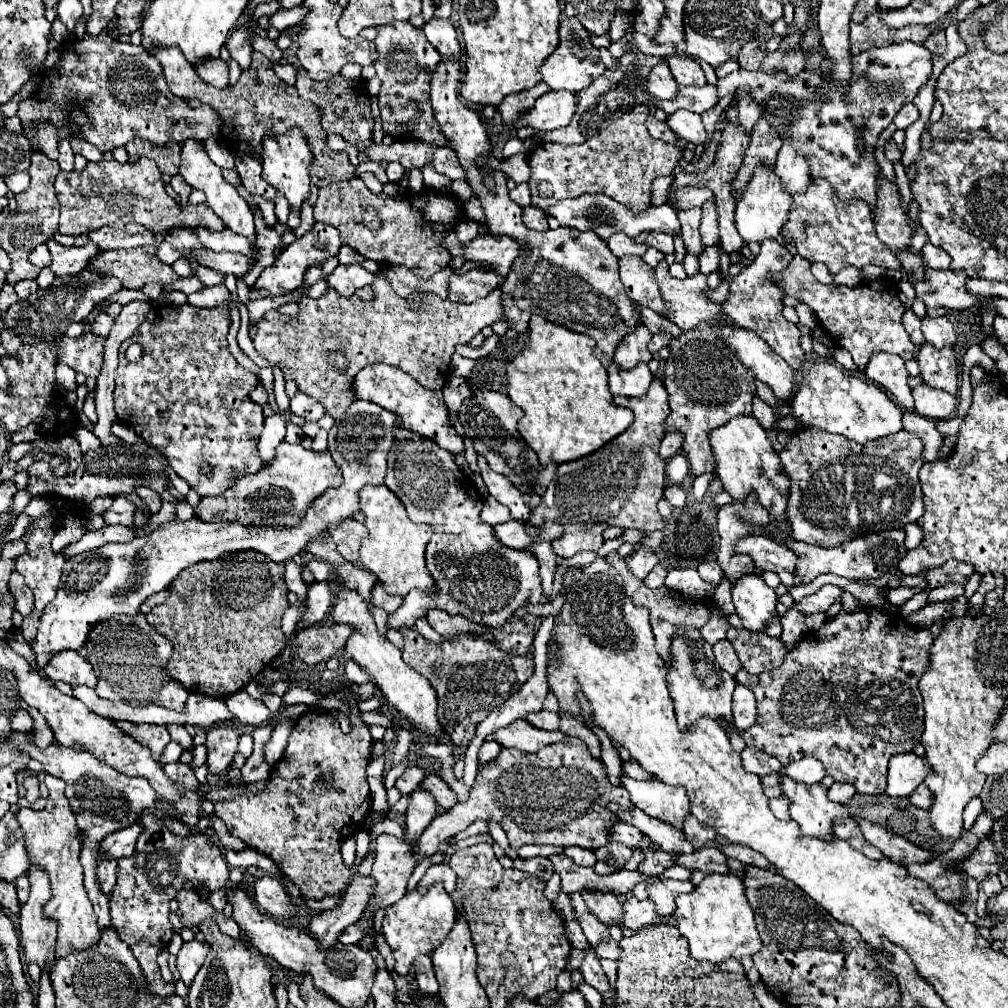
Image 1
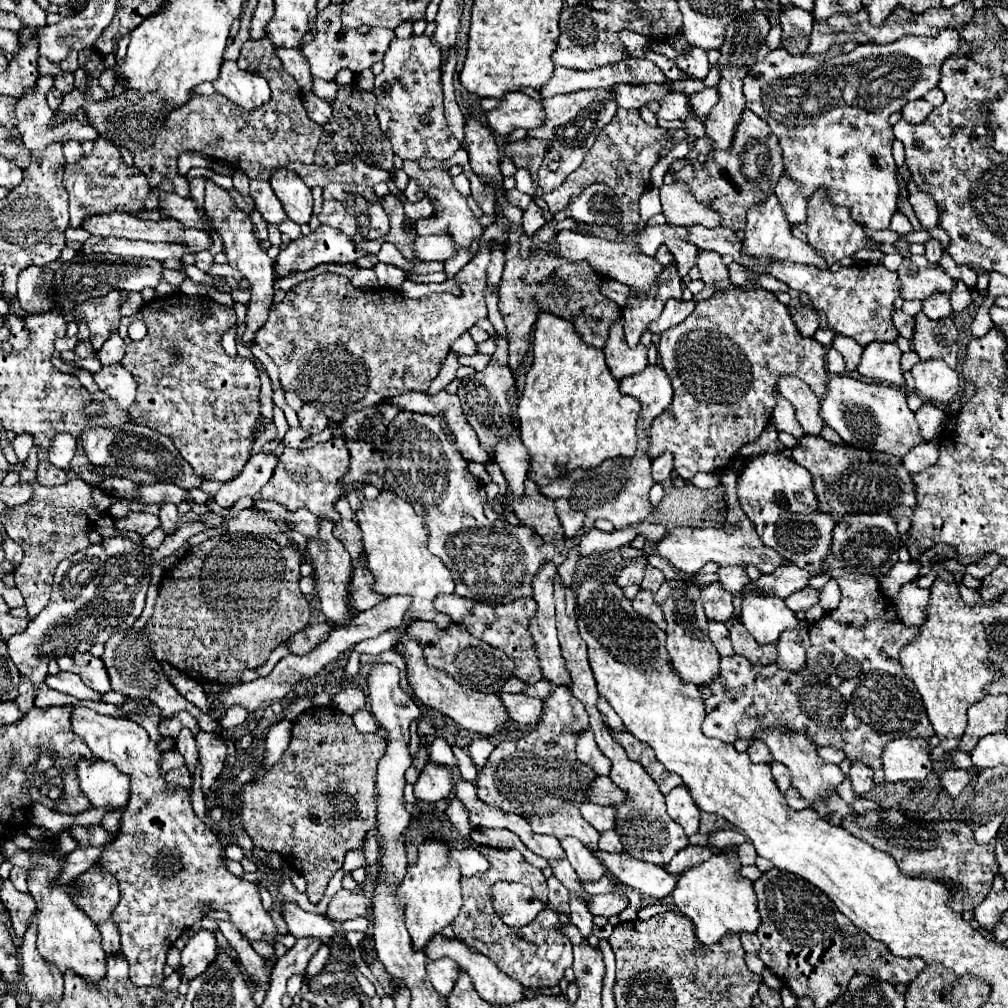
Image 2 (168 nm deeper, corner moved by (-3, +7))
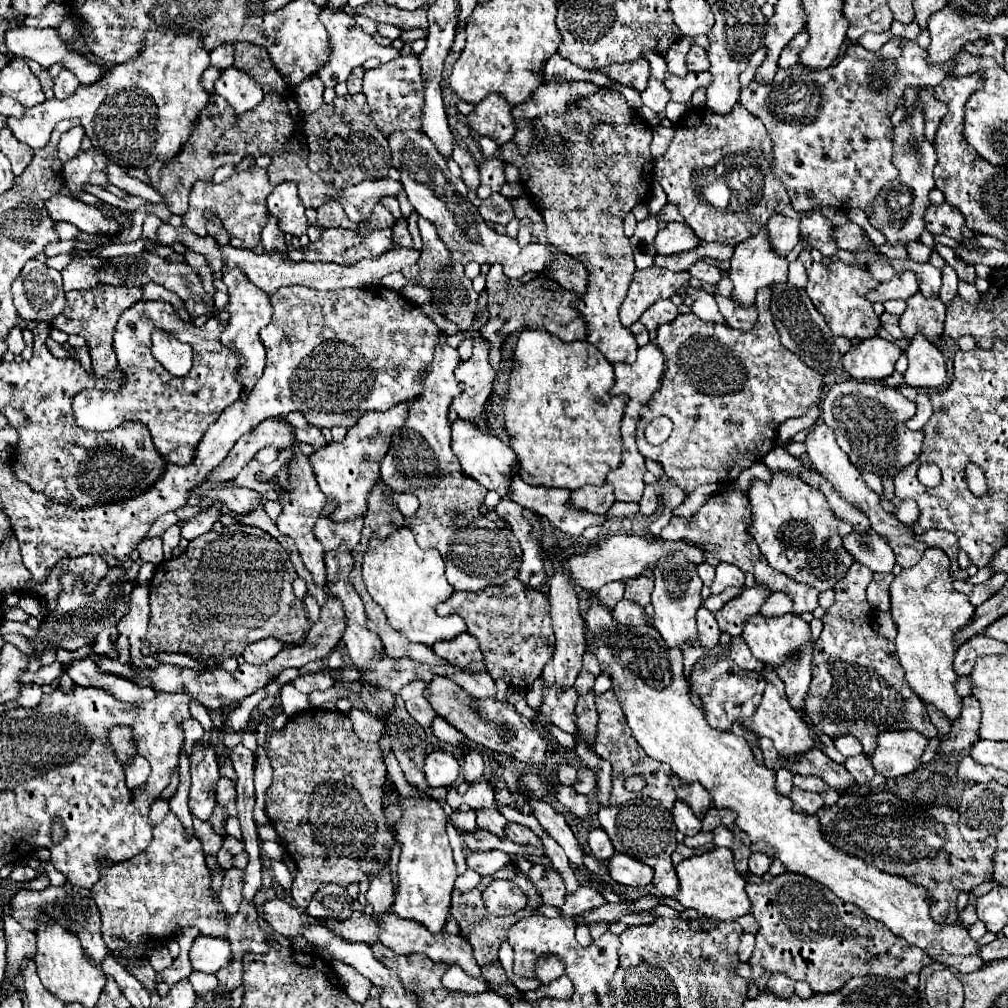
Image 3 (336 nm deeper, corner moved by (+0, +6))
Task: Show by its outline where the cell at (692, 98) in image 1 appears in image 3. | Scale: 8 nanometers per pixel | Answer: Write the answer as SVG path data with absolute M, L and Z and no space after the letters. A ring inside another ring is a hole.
M591 81L541 85L541 89L537 89L537 93L529 101L513 107L513 117L515 119L537 119L543 115L563 117L579 99L585 99L599 91L603 91L603 87Z

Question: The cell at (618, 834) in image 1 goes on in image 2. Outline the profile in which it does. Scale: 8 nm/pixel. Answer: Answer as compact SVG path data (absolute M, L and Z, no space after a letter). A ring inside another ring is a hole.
M584 802L584 804L580 804L580 814L598 832L614 828L616 812L612 806L600 806L600 804L592 804L592 802Z

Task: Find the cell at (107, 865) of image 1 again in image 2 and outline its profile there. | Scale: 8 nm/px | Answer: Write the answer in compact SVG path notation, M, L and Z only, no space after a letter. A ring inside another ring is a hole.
M92 866L88 872L76 878L76 884L84 884L84 896L76 896L76 904L80 904L80 910L96 926L104 920L110 920L110 914L120 900L116 878L104 868Z

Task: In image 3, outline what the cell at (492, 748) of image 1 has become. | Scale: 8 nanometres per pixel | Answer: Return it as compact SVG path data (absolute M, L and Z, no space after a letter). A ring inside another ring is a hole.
M471 749L463 759L463 779L469 783L479 781L483 777L483 771L485 771L485 761L481 751Z

